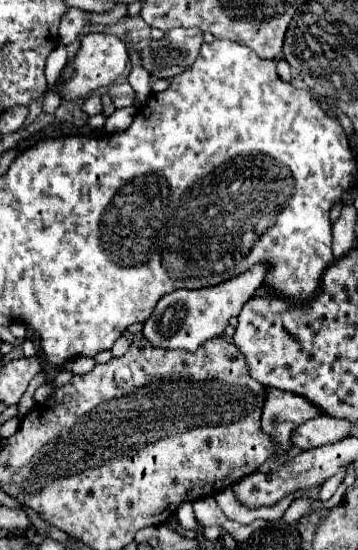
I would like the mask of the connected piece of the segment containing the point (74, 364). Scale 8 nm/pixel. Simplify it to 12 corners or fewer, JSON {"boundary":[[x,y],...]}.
{"boundary":[[78,356],[66,362],[63,369],[74,375],[89,373],[93,358]]}

